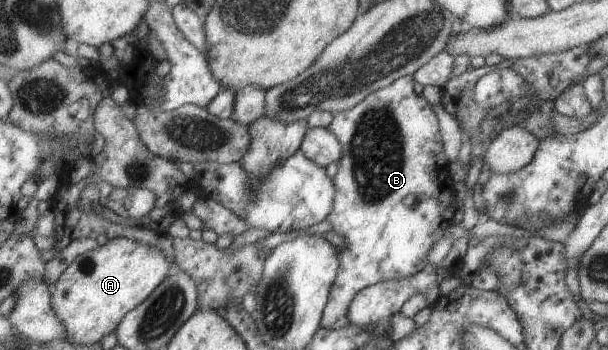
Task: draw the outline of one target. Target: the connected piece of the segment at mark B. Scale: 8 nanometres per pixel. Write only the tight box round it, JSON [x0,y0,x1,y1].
[320,76,457,330]

